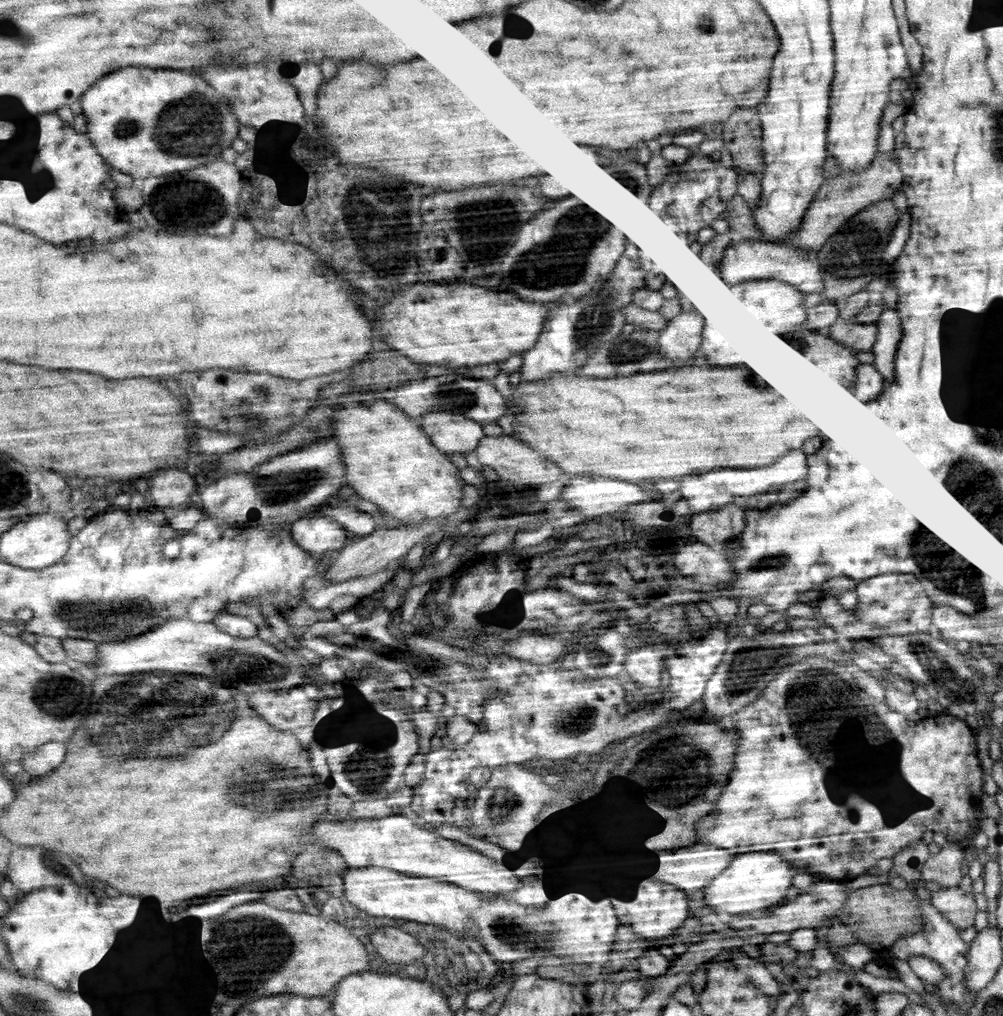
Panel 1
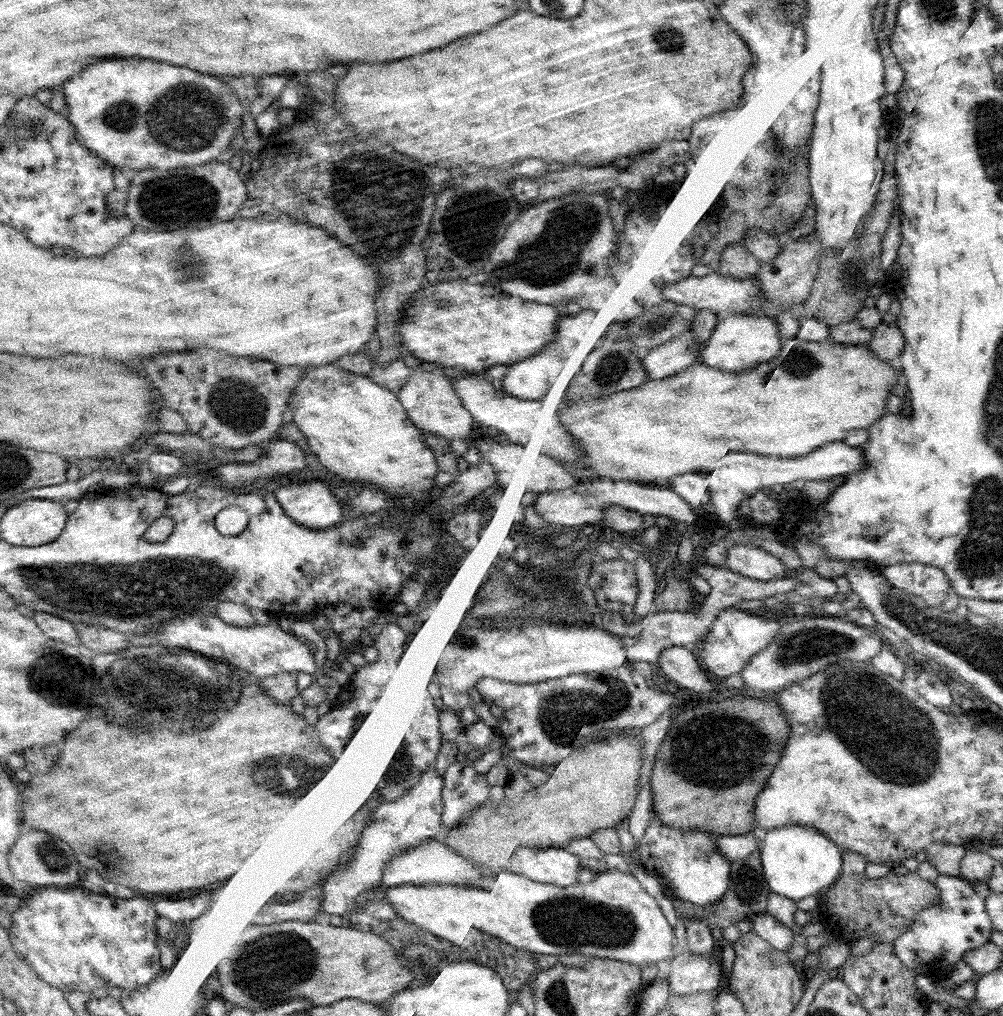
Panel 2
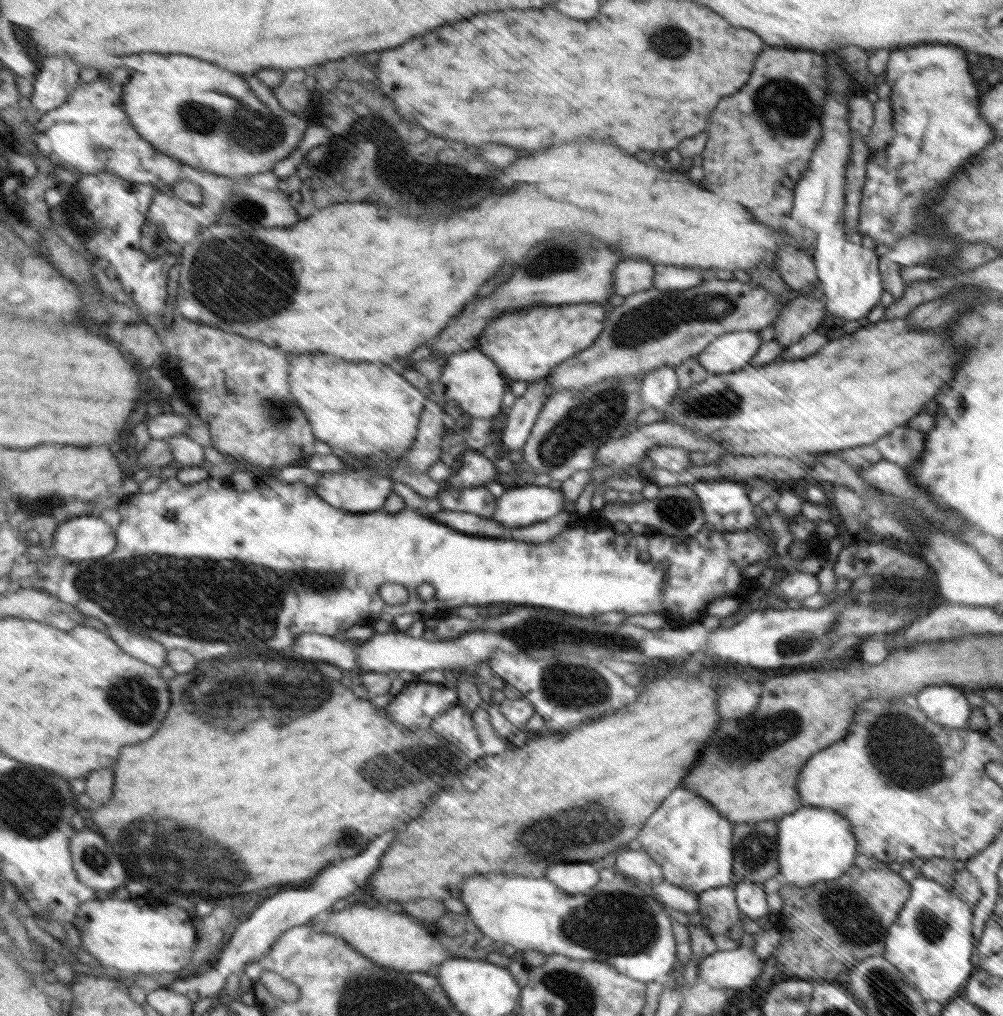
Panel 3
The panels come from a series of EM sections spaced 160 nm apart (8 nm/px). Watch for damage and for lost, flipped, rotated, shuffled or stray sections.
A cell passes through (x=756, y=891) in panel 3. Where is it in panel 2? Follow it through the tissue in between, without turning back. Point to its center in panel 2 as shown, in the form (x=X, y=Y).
(x=764, y=925)

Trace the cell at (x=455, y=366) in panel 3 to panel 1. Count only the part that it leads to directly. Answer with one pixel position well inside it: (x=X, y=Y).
(x=455, y=433)

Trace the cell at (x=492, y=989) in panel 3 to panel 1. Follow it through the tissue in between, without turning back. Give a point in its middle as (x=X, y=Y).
(x=391, y=1013)

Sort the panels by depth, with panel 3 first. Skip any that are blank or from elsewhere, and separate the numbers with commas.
3, 2, 1

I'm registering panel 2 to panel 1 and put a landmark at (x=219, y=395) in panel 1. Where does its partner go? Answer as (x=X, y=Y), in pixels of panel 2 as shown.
(x=210, y=383)

